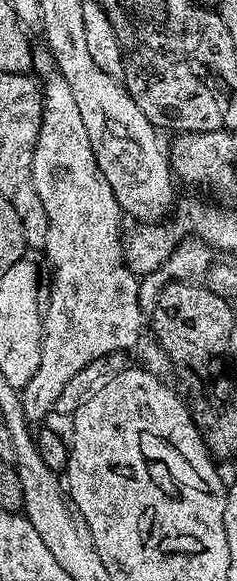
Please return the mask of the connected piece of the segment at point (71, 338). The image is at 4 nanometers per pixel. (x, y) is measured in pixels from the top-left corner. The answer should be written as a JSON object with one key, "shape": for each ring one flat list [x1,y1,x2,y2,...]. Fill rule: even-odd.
{"shape":[[51,71,51,74,44,81,41,81,41,92,43,95,43,122,39,128,39,138,35,144,35,154,31,164,31,178,37,187,37,195,45,207,45,215,47,216,45,254,47,253,47,261,51,264,51,269,55,274,51,277,51,294,48,297,46,294,45,308,42,310,43,347,41,363,37,367,33,379,29,379,29,383,21,391,23,410,28,422,31,423,36,423,35,421,43,423,45,421,47,414,54,410,61,391,65,391,65,383,69,383,69,379,73,379,73,375,77,375,77,371,89,367,89,363,93,363,102,357,107,357,111,353,127,353,131,351,131,348,143,337,143,317,145,317,145,310,139,302,140,278,125,263,125,232,123,233,125,214,113,195,113,187,109,187,105,175,101,175,101,171,97,167,93,147,89,141,89,131,85,131,85,122,81,120,81,111,77,111,77,102,73,100,73,91,69,91,69,83,65,83,65,79,58,71]]}

